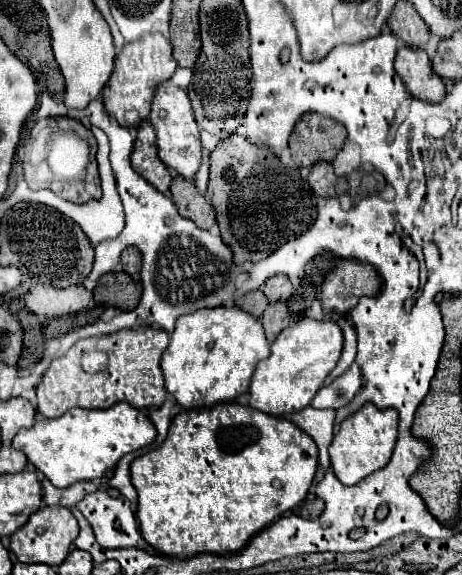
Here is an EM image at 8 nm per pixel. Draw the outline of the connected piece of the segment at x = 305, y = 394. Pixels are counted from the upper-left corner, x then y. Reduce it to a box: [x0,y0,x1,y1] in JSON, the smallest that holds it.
[250,317,342,417]

